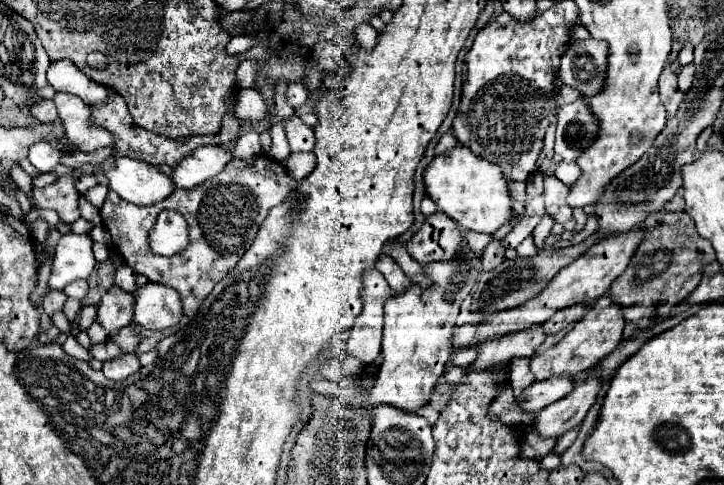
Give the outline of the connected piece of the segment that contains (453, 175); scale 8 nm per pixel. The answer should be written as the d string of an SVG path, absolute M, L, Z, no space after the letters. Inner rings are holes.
M455 145L447 153L437 155L423 171L423 183L439 211L455 219L463 229L495 233L511 217L511 197L507 195L507 179L501 167L487 163L469 147Z

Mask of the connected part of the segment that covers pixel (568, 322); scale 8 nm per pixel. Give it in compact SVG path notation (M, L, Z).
M571 305L571 307L565 307L565 309L559 309L555 311L555 315L543 323L543 329L547 333L555 333L555 331L561 331L561 329L569 329L573 323L577 323L579 319L583 319L583 315L587 313L587 305Z

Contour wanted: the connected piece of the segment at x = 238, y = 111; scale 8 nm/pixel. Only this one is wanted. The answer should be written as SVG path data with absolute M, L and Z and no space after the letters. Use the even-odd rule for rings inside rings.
M241 89L239 99L235 105L235 115L239 119L251 119L251 121L263 121L267 119L267 103L259 95L257 89Z

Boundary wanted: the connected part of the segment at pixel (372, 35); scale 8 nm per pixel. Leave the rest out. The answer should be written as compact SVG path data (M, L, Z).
M369 23L357 25L357 27L353 29L353 33L355 33L355 39L359 41L359 45L365 47L365 49L371 49L371 47L377 43L377 31L375 31Z

